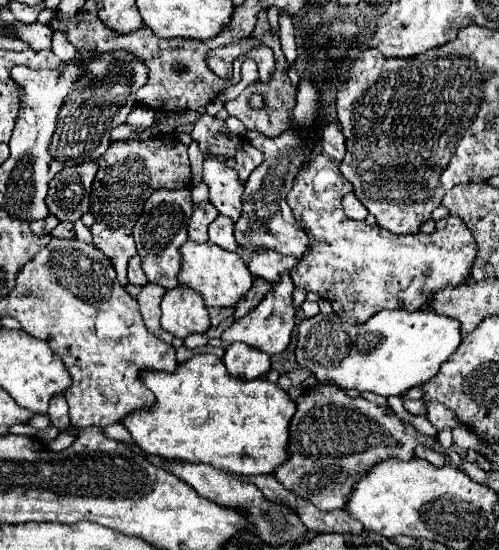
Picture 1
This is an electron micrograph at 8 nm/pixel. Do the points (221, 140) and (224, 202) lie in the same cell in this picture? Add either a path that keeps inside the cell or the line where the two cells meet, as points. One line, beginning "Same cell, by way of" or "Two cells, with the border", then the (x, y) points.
Two cells, with the border (206, 157), (221, 158), (222, 161), (226, 165), (228, 165), (229, 168), (234, 168), (237, 171), (237, 174), (241, 177), (241, 180), (244, 181)

